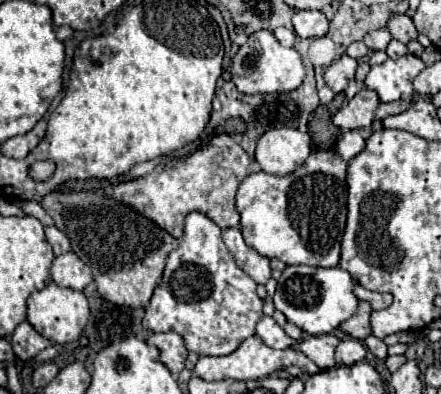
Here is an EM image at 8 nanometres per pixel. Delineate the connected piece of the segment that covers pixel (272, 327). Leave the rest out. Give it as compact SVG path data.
M263 316L257 324L257 336L271 348L291 348L295 344L293 338L285 334L285 330L271 318Z

